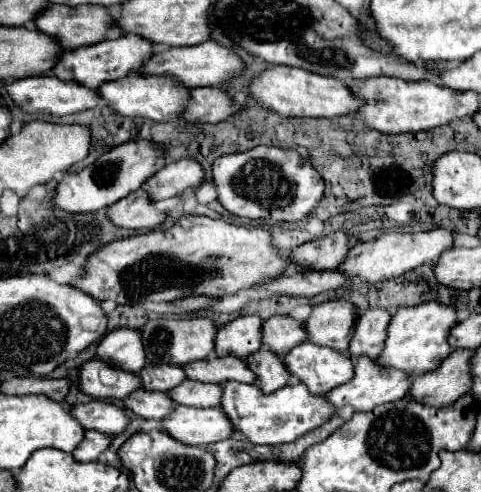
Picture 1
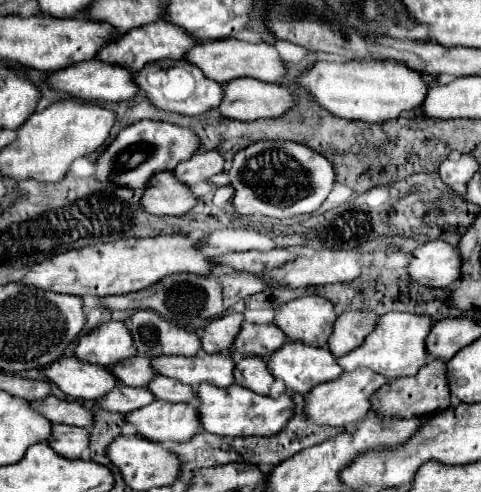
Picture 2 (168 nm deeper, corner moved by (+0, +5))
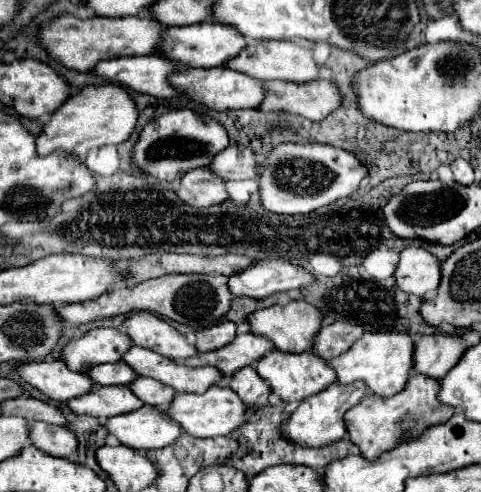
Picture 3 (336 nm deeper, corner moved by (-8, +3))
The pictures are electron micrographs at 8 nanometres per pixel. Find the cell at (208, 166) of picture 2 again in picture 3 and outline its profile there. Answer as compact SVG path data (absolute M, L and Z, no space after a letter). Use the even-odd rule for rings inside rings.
M228 146L208 164L208 170L222 180L256 178L256 158L246 146Z

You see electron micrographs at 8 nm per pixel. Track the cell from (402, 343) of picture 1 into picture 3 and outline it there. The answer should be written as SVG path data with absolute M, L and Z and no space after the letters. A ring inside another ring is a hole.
M366 332L350 350L328 362L336 374L340 384L352 384L356 380L364 380L370 392L378 396L392 396L404 390L410 370L414 368L414 338L408 332Z

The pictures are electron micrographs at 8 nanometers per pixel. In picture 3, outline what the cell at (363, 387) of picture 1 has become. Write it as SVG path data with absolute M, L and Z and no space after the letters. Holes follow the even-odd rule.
M352 382L352 386L344 386L344 384L330 384L326 390L306 398L300 402L298 410L292 412L292 416L282 424L284 436L300 446L308 446L308 448L320 448L328 442L336 442L340 440L348 428L344 422L344 414L356 406L356 402L360 402L366 396L366 384L364 382Z

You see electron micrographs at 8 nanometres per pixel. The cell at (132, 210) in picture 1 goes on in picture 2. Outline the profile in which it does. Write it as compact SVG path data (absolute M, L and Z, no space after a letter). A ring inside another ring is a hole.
M160 172L148 182L142 208L154 216L182 216L194 208L198 198L186 184L176 180L174 172Z

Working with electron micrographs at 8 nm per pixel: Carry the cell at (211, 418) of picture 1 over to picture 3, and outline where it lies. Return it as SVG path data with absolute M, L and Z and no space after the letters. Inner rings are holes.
M142 406L136 412L120 414L104 422L108 432L134 450L154 450L176 442L184 430L156 406Z

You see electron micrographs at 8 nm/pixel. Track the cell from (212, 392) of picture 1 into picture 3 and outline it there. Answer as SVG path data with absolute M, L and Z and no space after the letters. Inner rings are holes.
M136 378L136 382L130 384L130 390L138 394L140 400L144 400L144 404L156 406L166 410L172 404L172 398L176 398L176 390L154 380L154 378Z

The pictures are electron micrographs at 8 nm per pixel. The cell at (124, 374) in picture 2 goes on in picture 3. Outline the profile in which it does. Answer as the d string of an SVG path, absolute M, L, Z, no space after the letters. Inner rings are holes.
M114 362L114 364L100 364L94 366L90 372L90 378L96 386L110 386L110 384L122 384L128 386L136 380L136 372L126 362Z

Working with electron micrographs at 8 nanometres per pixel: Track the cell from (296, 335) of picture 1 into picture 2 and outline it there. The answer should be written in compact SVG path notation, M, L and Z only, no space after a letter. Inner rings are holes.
M244 322L240 336L236 336L236 344L232 344L230 354L242 354L242 356L260 356L268 358L276 348L280 348L286 342L286 334L276 328L274 324L250 324Z

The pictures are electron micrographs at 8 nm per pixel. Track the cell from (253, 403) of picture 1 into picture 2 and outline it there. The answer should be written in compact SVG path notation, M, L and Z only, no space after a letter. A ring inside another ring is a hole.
M200 384L194 388L198 398L198 418L206 432L218 436L272 436L284 428L284 424L292 418L292 398L290 394L282 394L280 398L260 396L248 388L238 384L230 384L226 388L216 388L212 384Z

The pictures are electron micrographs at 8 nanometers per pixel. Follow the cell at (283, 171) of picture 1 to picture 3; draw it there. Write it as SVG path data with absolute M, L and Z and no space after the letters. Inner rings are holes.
M278 144L260 164L260 202L276 214L310 214L338 198L352 196L366 178L364 166L350 152L328 144Z

